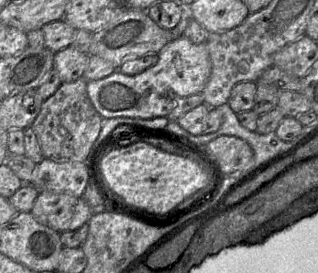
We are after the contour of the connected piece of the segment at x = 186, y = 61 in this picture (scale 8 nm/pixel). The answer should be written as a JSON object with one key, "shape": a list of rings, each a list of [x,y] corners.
{"shape":[[[181,36],[169,42],[158,54],[158,62],[137,75],[116,70],[103,79],[88,81],[88,96],[103,119],[167,117],[181,99],[202,93],[211,73],[205,43],[193,43]]]}

